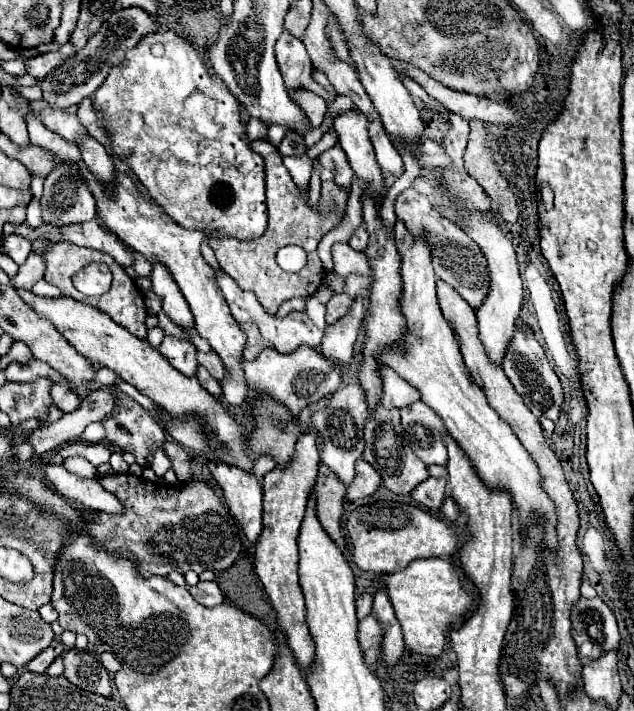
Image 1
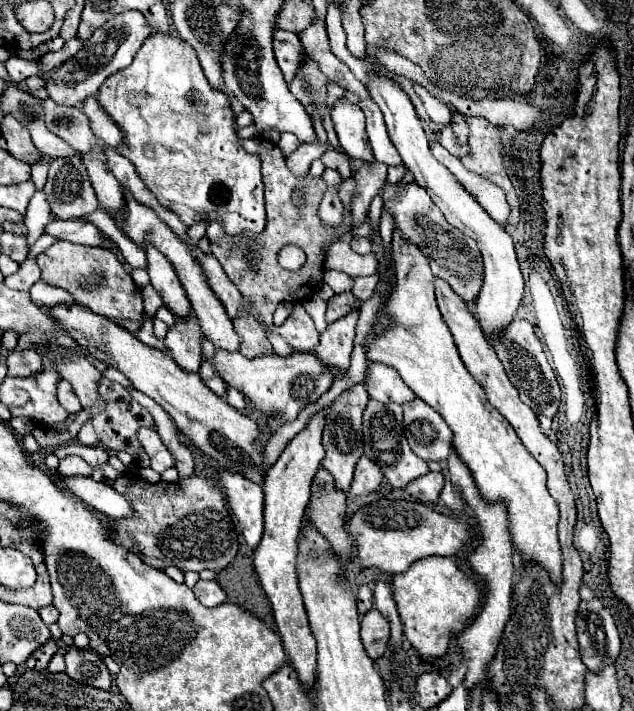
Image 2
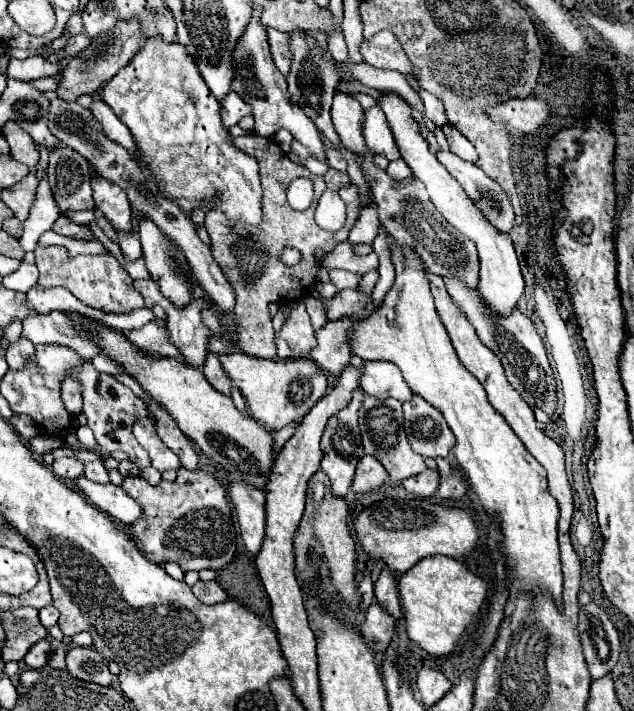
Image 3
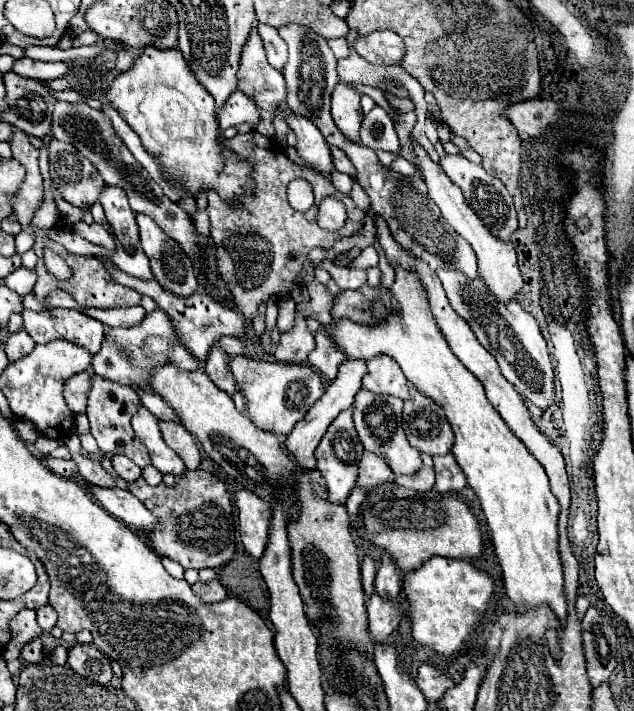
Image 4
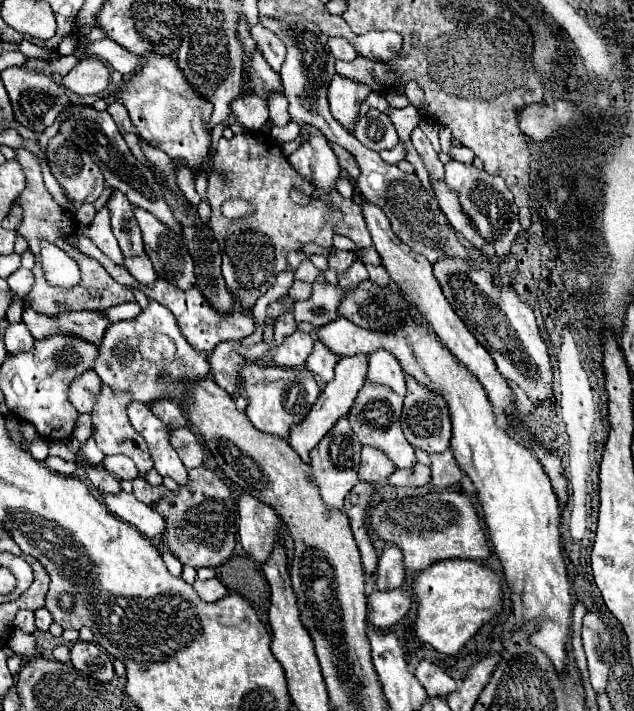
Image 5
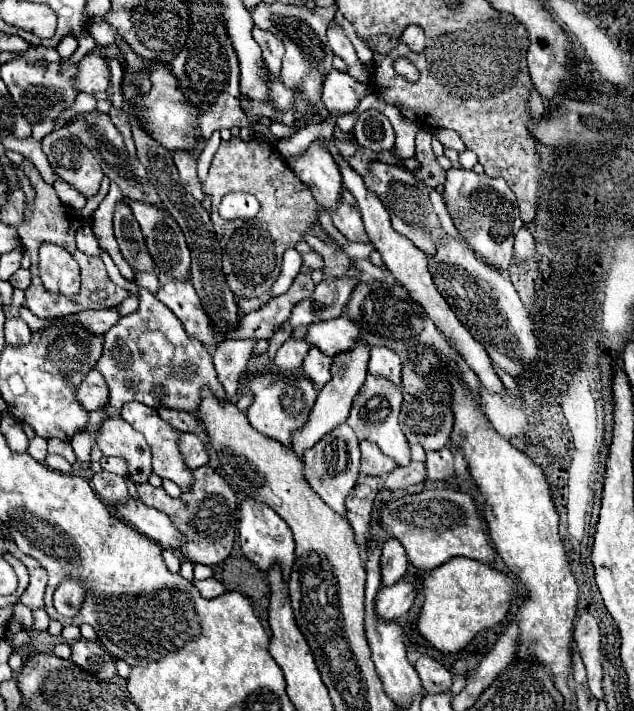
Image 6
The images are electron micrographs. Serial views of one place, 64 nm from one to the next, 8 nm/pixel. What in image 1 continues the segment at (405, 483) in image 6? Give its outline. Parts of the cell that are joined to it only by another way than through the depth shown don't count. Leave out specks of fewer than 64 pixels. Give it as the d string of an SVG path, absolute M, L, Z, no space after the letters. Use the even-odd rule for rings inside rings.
M428 478L412 492L412 500L426 510L438 512L446 496L446 478Z

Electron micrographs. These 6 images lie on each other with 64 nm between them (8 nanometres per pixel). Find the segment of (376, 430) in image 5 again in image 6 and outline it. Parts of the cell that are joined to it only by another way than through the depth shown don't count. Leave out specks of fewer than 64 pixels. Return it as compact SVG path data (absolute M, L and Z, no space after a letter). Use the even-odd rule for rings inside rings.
M368 374L366 382L362 384L360 392L354 398L354 404L352 404L352 410L350 410L350 416L346 422L348 422L348 426L352 426L358 440L370 440L370 442L378 444L378 448L386 456L390 456L396 464L408 466L412 462L412 458L410 458L408 440L398 426L400 404L402 404L402 392L396 390L396 386L392 386L392 382L388 382L386 378L376 378L372 374Z

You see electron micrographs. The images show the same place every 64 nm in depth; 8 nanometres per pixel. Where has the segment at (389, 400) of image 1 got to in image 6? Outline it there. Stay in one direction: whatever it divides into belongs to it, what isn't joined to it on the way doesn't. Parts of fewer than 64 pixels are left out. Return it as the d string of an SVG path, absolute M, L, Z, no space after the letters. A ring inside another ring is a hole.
M384 346L370 348L370 362L368 362L368 374L388 378L394 386L400 386L400 374L402 372L402 358L396 356L394 350L388 350Z

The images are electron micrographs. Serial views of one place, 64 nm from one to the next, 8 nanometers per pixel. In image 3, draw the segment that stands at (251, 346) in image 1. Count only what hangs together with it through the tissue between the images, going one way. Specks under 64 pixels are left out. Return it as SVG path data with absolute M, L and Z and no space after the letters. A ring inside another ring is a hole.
M246 134L246 136L236 138L234 144L242 152L258 158L260 180L262 180L262 190L264 190L264 198L262 198L264 220L258 228L244 226L244 224L230 228L228 220L224 218L224 214L220 214L220 210L210 210L206 214L206 230L212 240L212 244L210 244L212 254L216 258L216 262L220 264L220 268L224 270L230 284L234 286L236 296L238 296L236 308L234 308L234 320L236 320L236 344L238 344L240 352L244 352L248 356L274 358L276 346L274 346L272 316L270 316L268 306L280 304L280 302L296 302L314 290L316 274L320 268L316 250L320 248L324 252L330 252L338 242L348 238L350 228L354 226L354 222L360 216L360 208L358 208L360 198L358 198L358 190L356 190L354 182L350 180L348 186L342 188L342 200L346 202L346 208L348 208L346 226L338 232L326 232L326 230L318 228L318 224L314 222L314 210L318 206L322 192L326 190L326 182L322 176L314 176L306 168L294 164L272 138L260 138L258 134ZM300 176L312 180L314 188L314 200L312 200L310 208L304 212L292 210L286 200L288 182L292 182L294 178L300 178ZM284 248L300 250L302 262L292 268L284 266L280 260L280 254Z

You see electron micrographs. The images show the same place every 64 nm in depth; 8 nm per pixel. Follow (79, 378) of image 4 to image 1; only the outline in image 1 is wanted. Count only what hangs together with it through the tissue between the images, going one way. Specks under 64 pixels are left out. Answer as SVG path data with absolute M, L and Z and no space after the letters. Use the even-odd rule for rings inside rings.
M54 384L54 386L50 388L50 394L52 394L54 404L56 404L64 414L76 410L78 404L80 404L80 398L78 398L68 386L64 386L64 384Z

